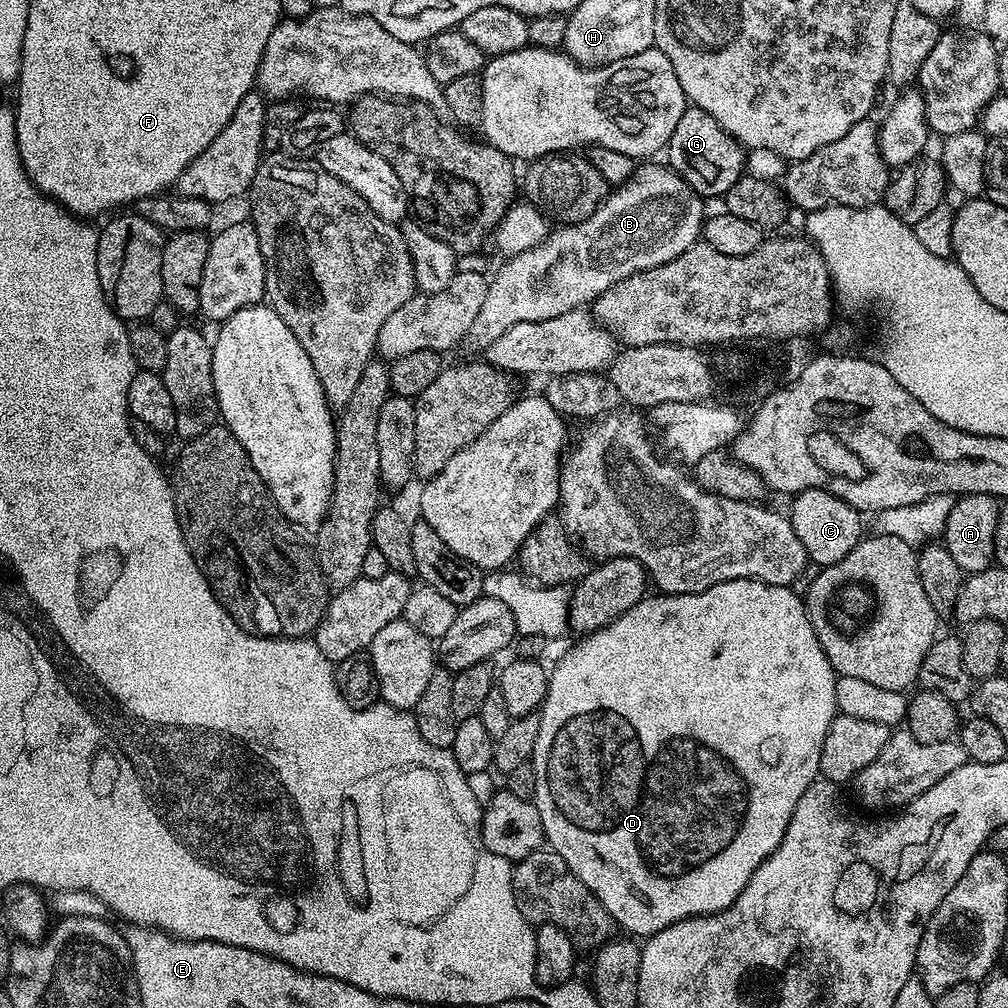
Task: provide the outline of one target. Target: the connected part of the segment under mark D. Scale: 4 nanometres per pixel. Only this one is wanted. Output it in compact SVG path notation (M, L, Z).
M723 580L722 583L710 586L704 592L655 594L656 596L648 594L605 628L598 628L594 632L587 633L583 638L577 639L580 641L557 662L556 669L554 667L551 669L548 678L548 692L544 695L544 702L538 709L540 713L538 742L534 742L534 754L530 761L536 779L534 803L542 818L544 839L547 847L559 854L566 862L566 866L570 866L573 874L596 895L598 902L602 902L602 906L606 906L606 910L617 925L621 929L625 928L628 931L625 933L631 934L633 937L647 938L666 930L666 926L677 924L691 916L711 916L714 912L729 908L738 898L738 894L742 894L746 882L750 882L756 867L780 845L782 834L786 834L786 826L794 814L794 806L798 806L798 798L802 798L802 794L806 794L810 782L814 782L820 776L822 742L826 738L826 730L830 730L830 722L838 714L836 707L838 674L830 666L830 662L814 634L803 599L799 595L796 597L792 591L791 587L783 584L767 584L761 580Z

